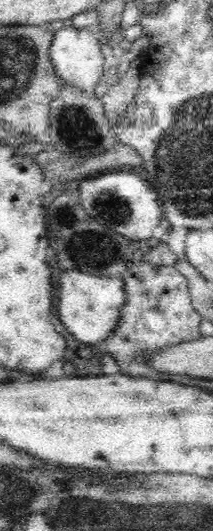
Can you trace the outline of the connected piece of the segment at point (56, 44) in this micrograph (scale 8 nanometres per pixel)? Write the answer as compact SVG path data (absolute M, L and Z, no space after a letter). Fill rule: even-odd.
M68 24L61 27L55 32L50 55L51 61L55 63L57 74L63 79L63 85L73 85L92 94L95 86L102 82L105 56L99 36L92 28L80 29Z

